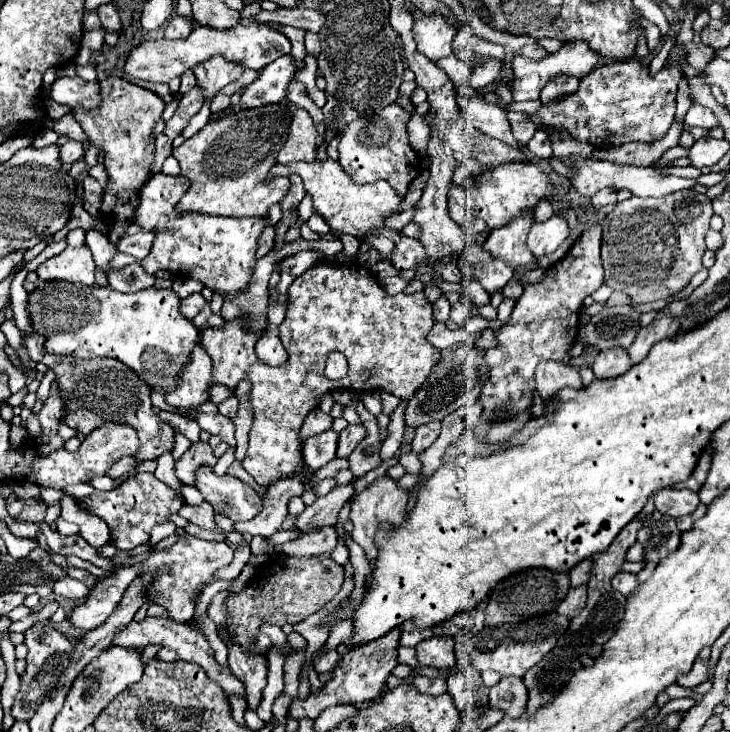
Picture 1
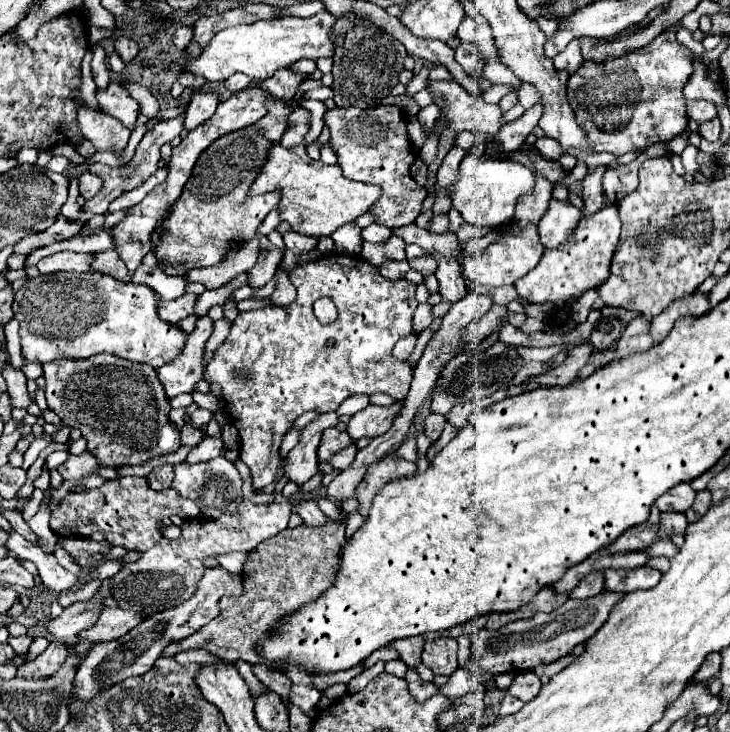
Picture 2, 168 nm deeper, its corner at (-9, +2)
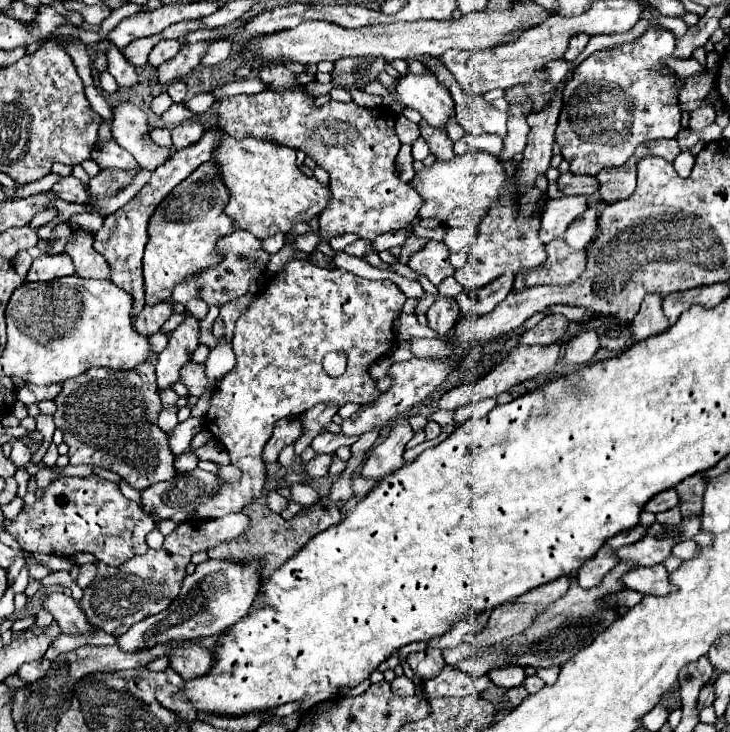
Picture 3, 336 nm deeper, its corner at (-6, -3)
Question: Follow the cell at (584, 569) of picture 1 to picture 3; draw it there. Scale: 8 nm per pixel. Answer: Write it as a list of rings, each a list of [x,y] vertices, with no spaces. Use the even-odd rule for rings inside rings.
[[[663,564],[653,568],[637,568],[625,574],[625,584],[645,594],[669,594],[669,572]]]

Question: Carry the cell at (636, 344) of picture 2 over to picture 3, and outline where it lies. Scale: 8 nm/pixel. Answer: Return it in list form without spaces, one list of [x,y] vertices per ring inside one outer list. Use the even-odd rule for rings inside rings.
[[[647,294],[643,298],[641,310],[633,318],[633,336],[637,342],[669,328],[667,316],[663,314],[663,308],[661,308],[661,302],[663,302],[661,294]]]

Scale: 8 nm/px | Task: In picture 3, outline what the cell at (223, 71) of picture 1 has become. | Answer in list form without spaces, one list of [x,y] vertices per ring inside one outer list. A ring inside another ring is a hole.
[[[191,120],[187,126],[173,128],[173,132],[171,132],[173,148],[183,150],[187,146],[193,146],[195,142],[199,142],[201,136],[203,136],[203,124],[199,124],[197,120]]]

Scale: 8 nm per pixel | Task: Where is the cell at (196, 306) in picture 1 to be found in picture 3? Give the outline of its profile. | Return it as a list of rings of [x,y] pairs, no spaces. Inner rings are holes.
[[[159,302],[155,306],[145,306],[139,316],[137,316],[137,322],[135,322],[135,328],[139,334],[143,336],[149,336],[149,334],[155,334],[163,324],[165,320],[171,316],[171,306],[165,304],[165,302]]]

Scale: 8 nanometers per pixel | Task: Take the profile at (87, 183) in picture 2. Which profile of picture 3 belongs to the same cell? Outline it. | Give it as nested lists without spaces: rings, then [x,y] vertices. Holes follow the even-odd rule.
[[[65,176],[65,178],[61,178],[59,182],[55,182],[53,188],[51,188],[51,192],[53,192],[57,198],[65,200],[65,202],[77,202],[77,204],[85,202],[85,198],[87,198],[85,186],[81,184],[81,180],[77,180],[77,178],[73,178],[73,176]]]

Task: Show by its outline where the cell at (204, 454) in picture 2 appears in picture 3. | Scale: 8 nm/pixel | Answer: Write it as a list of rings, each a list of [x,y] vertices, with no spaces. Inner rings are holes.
[[[181,454],[175,458],[175,470],[177,472],[189,472],[189,470],[195,470],[197,468],[197,458],[193,454]]]

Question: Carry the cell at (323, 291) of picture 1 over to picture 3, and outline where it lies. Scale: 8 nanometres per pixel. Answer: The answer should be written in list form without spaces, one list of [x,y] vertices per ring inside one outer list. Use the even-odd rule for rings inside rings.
[[[289,260],[283,266],[283,272],[281,270],[275,274],[265,288],[256,294],[251,308],[235,322],[232,348],[237,364],[217,384],[211,396],[211,406],[205,414],[205,428],[223,444],[231,464],[237,466],[243,476],[239,482],[221,482],[217,494],[211,492],[207,502],[195,506],[195,518],[201,520],[241,512],[243,506],[255,502],[263,494],[265,464],[261,460],[261,450],[271,438],[277,420],[299,416],[319,402],[335,402],[337,406],[347,402],[367,404],[381,394],[375,386],[375,380],[369,376],[369,364],[391,350],[395,342],[393,324],[407,300],[405,294],[401,294],[399,288],[389,280],[365,280],[347,270],[319,268],[307,260]],[[331,350],[347,352],[347,370],[337,378],[325,374],[323,370],[323,356]]]

